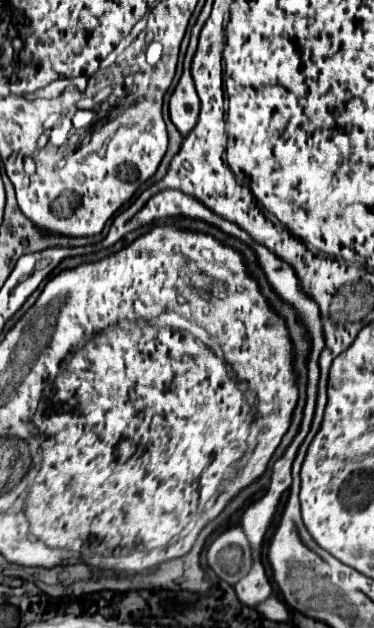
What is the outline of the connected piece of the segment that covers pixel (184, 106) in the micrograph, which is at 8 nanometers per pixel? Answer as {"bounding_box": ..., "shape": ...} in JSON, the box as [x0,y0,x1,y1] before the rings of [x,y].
{"bounding_box":[171,38,199,136],"shape":[[[195,38],[191,44],[191,50],[187,52],[185,58],[185,66],[183,66],[183,76],[171,96],[171,122],[177,126],[177,130],[187,136],[191,132],[191,128],[197,124],[197,116],[199,116],[199,96],[193,84],[193,76],[191,76],[191,58],[193,58],[193,50],[195,48]]]}

